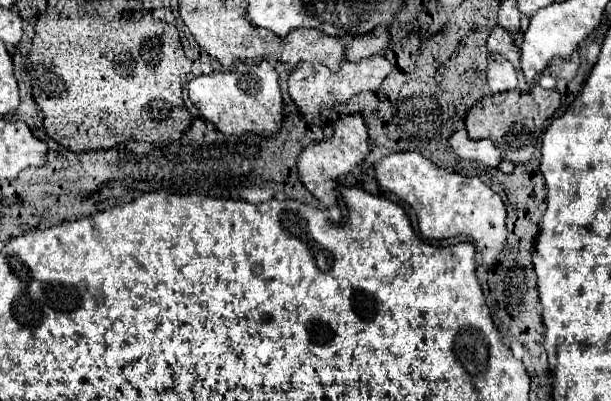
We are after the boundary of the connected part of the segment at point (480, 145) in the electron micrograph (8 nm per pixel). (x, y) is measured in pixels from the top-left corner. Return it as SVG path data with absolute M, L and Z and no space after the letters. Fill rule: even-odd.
M466 129L456 131L450 139L450 145L456 151L456 155L462 159L478 161L478 163L488 165L488 167L498 167L502 163L502 153L490 139L472 141L472 139L468 139Z

